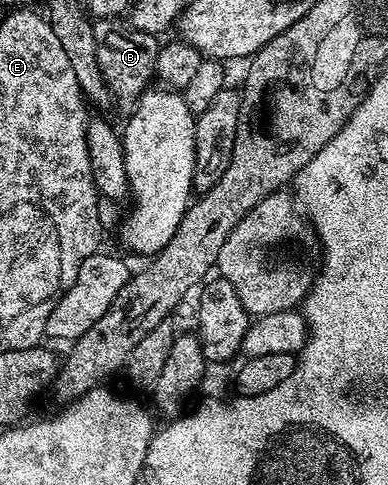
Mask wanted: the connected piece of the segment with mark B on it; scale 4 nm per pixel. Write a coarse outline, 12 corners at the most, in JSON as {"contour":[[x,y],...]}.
{"contour":[[96,19],[99,72],[128,116],[154,81],[158,39]]}

